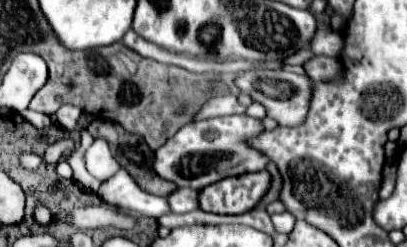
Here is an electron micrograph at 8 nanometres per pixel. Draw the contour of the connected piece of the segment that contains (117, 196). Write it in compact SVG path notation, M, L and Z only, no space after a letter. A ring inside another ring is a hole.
M118 169L108 181L104 181L98 189L98 197L106 201L108 205L114 205L120 211L126 213L140 213L144 217L160 219L166 213L172 213L168 207L168 201L164 197L156 197L148 191L144 191L134 177L126 169Z

